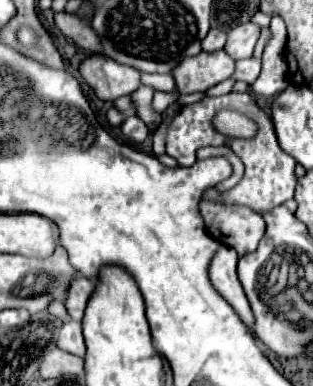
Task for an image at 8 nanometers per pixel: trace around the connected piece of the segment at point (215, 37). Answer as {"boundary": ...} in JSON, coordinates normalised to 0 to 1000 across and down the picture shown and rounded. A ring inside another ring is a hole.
{"boundary":[[[671,75],[665,91],[645,101],[645,132],[703,132],[722,111],[722,80]]]}

